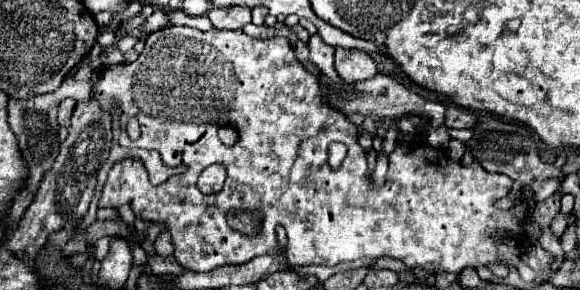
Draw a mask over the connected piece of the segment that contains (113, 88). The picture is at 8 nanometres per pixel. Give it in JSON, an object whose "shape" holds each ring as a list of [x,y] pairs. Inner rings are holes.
{"shape":[[[165,27],[147,35],[145,49],[137,61],[105,67],[93,83],[89,97],[97,97],[101,107],[107,111],[111,111],[111,105],[117,105],[121,109],[121,127],[127,125],[129,117],[139,117],[141,137],[131,141],[123,131],[119,137],[121,147],[155,149],[165,165],[183,167],[183,171],[173,175],[173,181],[151,185],[141,159],[117,161],[107,175],[99,207],[119,207],[129,203],[133,213],[143,221],[163,223],[173,237],[175,259],[189,271],[213,271],[221,265],[241,265],[257,255],[275,251],[277,225],[283,225],[287,231],[289,265],[295,267],[331,267],[359,257],[395,257],[409,267],[421,267],[431,273],[461,273],[465,267],[499,261],[497,245],[501,239],[507,235],[525,235],[519,219],[515,219],[509,211],[499,211],[495,207],[495,201],[505,197],[513,187],[513,181],[507,175],[487,173],[479,163],[463,167],[461,163],[447,159],[437,149],[423,153],[423,177],[391,177],[387,173],[387,183],[375,189],[373,181],[365,177],[367,157],[357,145],[357,127],[345,115],[333,111],[325,117],[325,125],[305,125],[305,121],[301,121],[301,113],[317,101],[317,89],[317,77],[303,69],[287,37],[263,41],[249,37],[243,31],[199,31],[191,27]],[[225,125],[233,125],[239,131],[239,141],[233,147],[225,147],[217,137],[219,127]],[[333,141],[345,143],[349,149],[339,169],[331,169],[327,163],[327,147]],[[213,163],[221,163],[227,169],[227,179],[219,193],[203,195],[197,189],[197,177],[199,171]],[[229,209],[261,211],[265,217],[261,233],[257,237],[245,237],[229,229],[225,221]]]}

